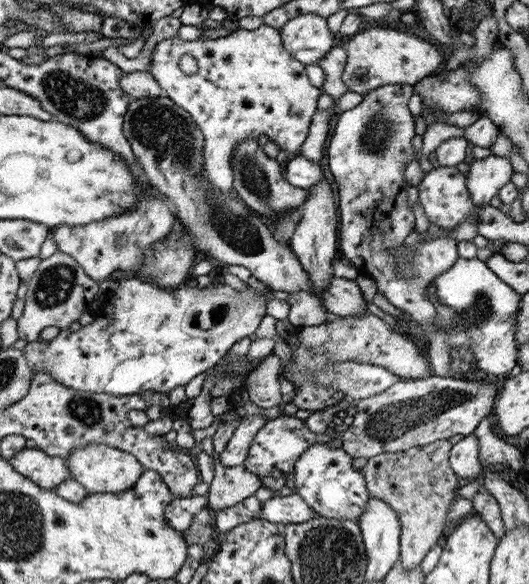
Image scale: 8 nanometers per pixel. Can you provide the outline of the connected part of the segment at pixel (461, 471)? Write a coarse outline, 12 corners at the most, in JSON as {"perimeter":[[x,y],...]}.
{"perimeter":[[473,432],[453,445],[449,461],[463,482],[482,474]]}

